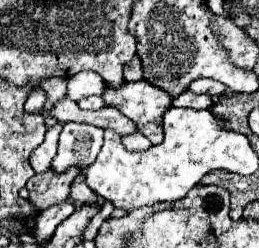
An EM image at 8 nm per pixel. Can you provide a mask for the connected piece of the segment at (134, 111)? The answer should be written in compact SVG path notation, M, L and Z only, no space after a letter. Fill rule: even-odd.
M141 79L135 83L123 83L119 87L105 87L101 97L105 105L111 105L127 115L153 145L163 141L161 117L173 101L167 93L147 85L147 81Z

